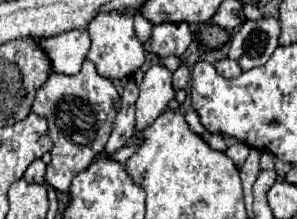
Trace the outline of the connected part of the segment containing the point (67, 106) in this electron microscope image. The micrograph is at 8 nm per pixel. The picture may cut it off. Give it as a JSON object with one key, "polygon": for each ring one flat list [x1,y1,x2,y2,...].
{"polygon":[[84,61,82,71,78,75,58,75,50,73,48,81,38,89,32,111,48,121,48,135,54,141,52,147,52,161,46,169,46,181,62,191,68,193,68,185,76,173,84,171,100,153,112,133,112,123,118,111,120,95,114,83,102,77,92,61]]}

